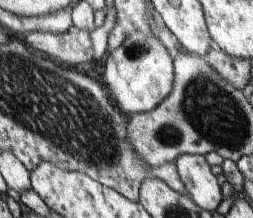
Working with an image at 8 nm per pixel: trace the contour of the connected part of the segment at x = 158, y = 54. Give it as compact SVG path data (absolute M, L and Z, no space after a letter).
M135 31L118 49L110 51L101 80L121 114L146 113L157 109L173 92L173 58L155 36Z

